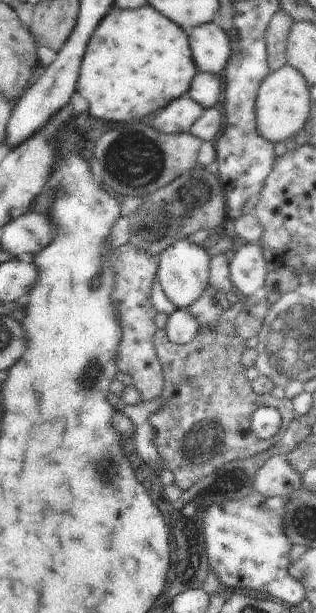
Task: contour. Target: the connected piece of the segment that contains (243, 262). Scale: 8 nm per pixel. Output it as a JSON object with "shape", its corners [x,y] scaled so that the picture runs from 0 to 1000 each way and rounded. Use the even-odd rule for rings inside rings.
{"shape":[[[820,398],[769,400],[731,429],[734,458],[747,476],[772,483],[820,480],[851,450],[839,413]]]}

